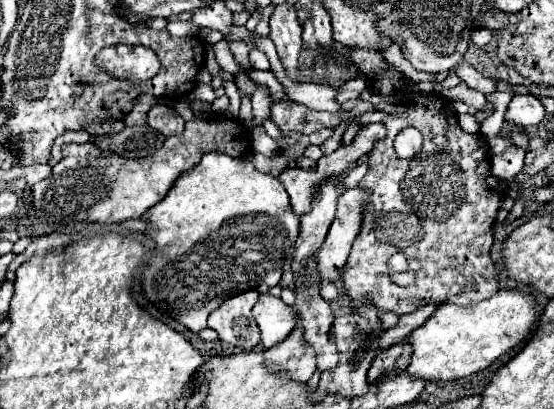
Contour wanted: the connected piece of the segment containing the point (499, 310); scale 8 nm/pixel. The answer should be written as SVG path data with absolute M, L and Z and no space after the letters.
M522 287L500 289L496 295L468 307L444 303L422 327L408 335L414 347L408 371L426 381L452 381L486 369L530 335L538 319L536 307L536 297Z

